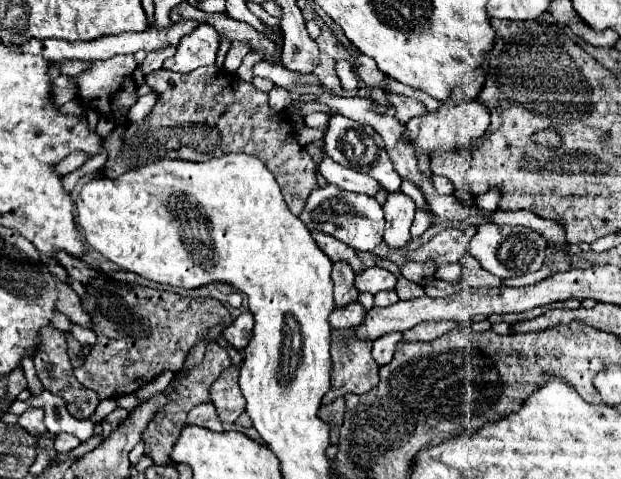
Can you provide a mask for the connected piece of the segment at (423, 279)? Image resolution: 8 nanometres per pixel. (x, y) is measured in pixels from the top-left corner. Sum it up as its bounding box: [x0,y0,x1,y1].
[401,262,435,286]

